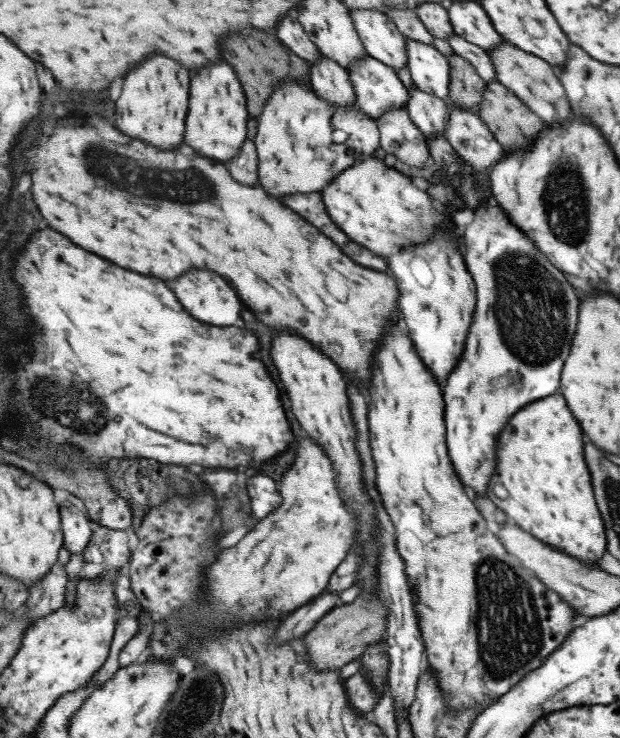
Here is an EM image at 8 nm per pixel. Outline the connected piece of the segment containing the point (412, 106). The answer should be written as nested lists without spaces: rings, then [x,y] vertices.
[[[417,86],[411,89],[410,94],[408,109],[411,120],[425,133],[425,136],[433,137],[435,133],[446,134],[451,113],[447,101]]]

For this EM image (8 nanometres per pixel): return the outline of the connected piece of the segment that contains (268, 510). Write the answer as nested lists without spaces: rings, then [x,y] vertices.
[[[259,474],[246,483],[251,502],[251,512],[259,519],[269,517],[284,502],[279,483],[269,476]]]

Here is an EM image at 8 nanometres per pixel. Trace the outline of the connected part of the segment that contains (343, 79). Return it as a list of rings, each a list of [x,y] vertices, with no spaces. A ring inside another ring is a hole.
[[[323,55],[319,63],[311,64],[311,84],[317,94],[333,105],[347,107],[357,102],[350,71],[331,57]]]

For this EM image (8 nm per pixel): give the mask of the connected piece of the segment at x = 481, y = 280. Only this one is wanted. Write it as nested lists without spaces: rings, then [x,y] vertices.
[[[487,198],[479,203],[479,206],[473,211],[474,218],[466,226],[465,238],[465,258],[468,263],[468,269],[472,271],[473,278],[476,279],[478,301],[476,305],[476,320],[473,321],[472,332],[469,333],[468,344],[465,345],[464,356],[461,356],[460,364],[453,369],[452,376],[449,376],[446,384],[443,384],[444,397],[446,402],[445,420],[448,430],[448,448],[449,456],[453,459],[453,465],[456,466],[457,473],[460,474],[464,486],[475,489],[479,495],[488,495],[489,484],[492,484],[493,475],[497,472],[497,446],[500,442],[501,433],[507,428],[509,421],[516,416],[519,410],[525,408],[528,404],[536,400],[554,395],[561,388],[562,373],[564,364],[570,355],[573,340],[576,336],[578,321],[581,309],[580,294],[577,293],[575,285],[567,278],[563,271],[553,265],[549,257],[536,246],[536,241],[530,238],[517,223],[509,217],[509,213],[500,206],[499,203]]]

